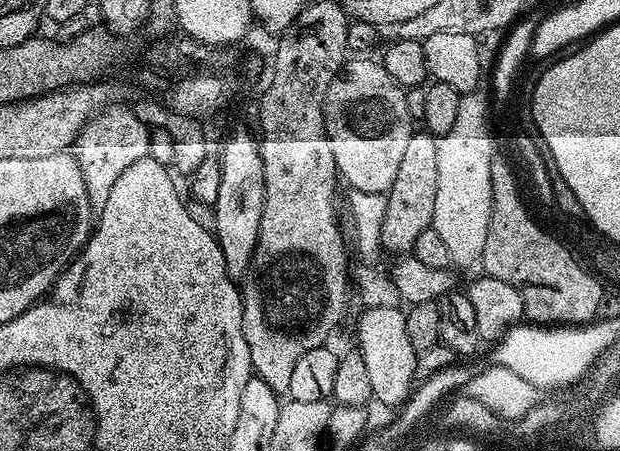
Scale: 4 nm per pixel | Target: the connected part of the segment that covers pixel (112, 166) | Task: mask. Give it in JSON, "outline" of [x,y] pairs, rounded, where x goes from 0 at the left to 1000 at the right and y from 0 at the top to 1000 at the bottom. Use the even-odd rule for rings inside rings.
{"outline":[[[181,231],[137,273],[115,322],[115,341],[134,384],[148,477],[155,486],[166,472],[182,410],[195,386],[218,359],[242,346],[244,297],[239,275],[218,259],[213,239]]]}

